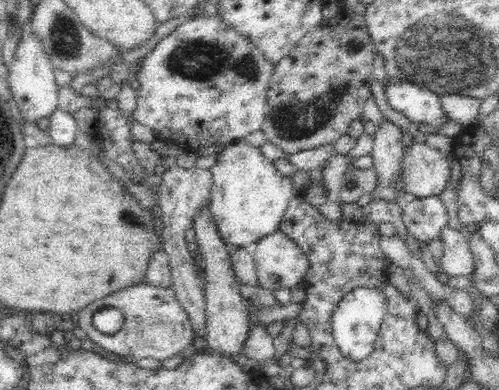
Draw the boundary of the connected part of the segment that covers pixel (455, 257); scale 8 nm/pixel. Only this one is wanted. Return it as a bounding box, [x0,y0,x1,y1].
[439,225,474,277]

